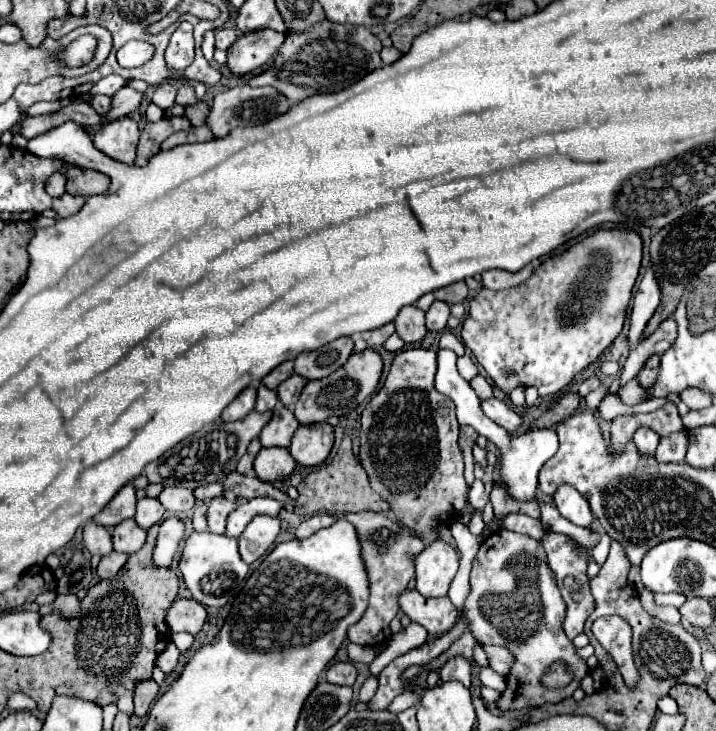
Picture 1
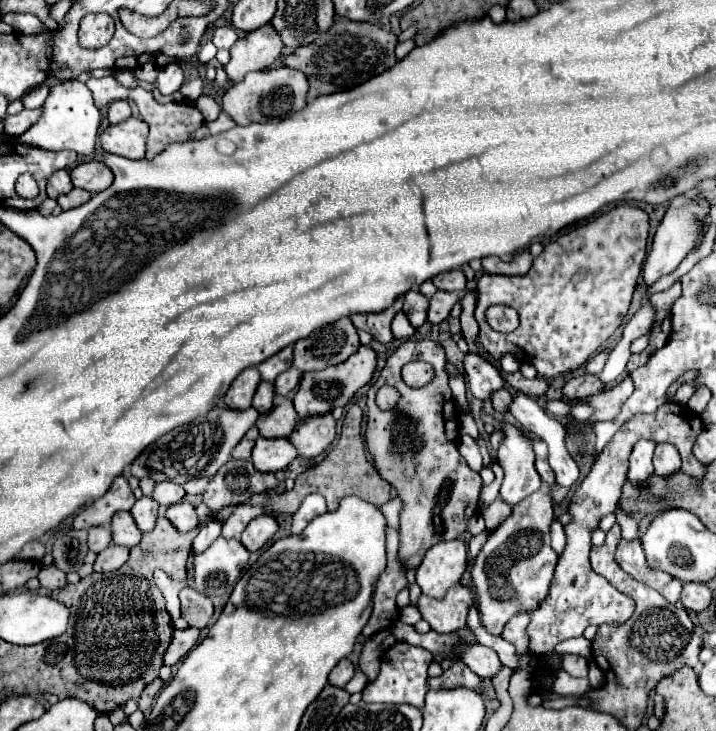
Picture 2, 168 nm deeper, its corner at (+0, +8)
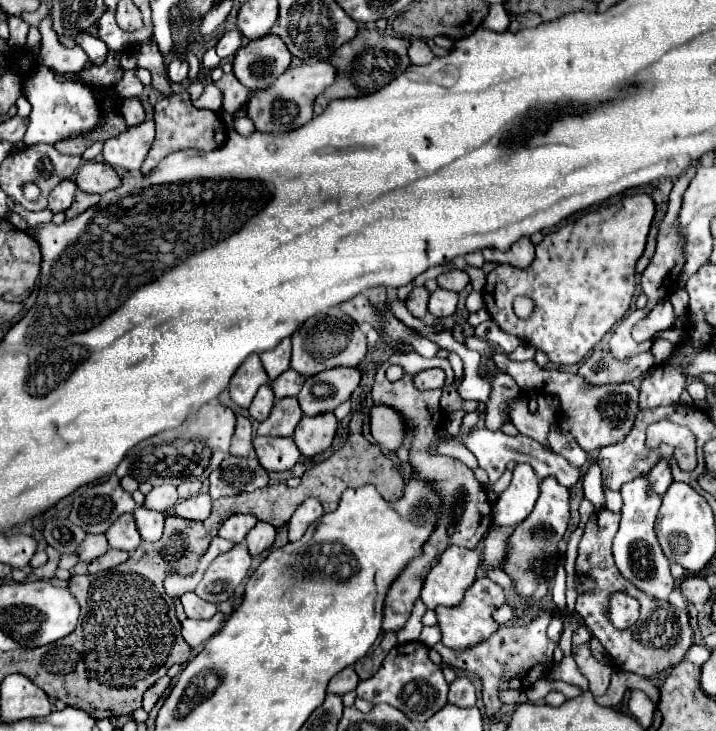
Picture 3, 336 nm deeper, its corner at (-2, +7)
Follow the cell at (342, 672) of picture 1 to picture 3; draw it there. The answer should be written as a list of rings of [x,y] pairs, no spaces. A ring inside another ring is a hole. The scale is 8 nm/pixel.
[[[349,666],[349,668],[345,668],[343,672],[339,672],[337,676],[333,676],[333,678],[331,678],[331,684],[329,684],[327,692],[343,696],[343,694],[347,694],[347,692],[355,690],[355,688],[357,688],[357,684],[359,684],[359,678],[357,678],[355,670]]]

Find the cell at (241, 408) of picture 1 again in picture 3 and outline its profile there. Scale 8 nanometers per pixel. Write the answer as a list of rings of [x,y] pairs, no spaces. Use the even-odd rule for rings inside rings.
[[[259,354],[249,356],[235,372],[235,376],[231,378],[229,384],[229,392],[231,392],[231,400],[241,406],[241,408],[249,408],[251,400],[257,394],[257,388],[269,384],[269,376],[261,366]]]

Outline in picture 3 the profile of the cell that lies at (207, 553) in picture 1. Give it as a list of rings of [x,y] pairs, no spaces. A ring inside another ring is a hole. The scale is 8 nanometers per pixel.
[[[237,544],[233,550],[221,554],[209,566],[203,580],[197,584],[195,594],[199,594],[203,600],[213,604],[231,600],[237,586],[249,574],[249,566],[251,566],[251,556],[247,548]]]

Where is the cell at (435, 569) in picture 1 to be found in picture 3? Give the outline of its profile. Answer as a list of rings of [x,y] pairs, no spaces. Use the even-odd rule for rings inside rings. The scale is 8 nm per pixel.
[[[461,546],[447,548],[423,584],[421,600],[425,606],[431,610],[437,606],[457,606],[475,582],[479,564],[479,552]]]

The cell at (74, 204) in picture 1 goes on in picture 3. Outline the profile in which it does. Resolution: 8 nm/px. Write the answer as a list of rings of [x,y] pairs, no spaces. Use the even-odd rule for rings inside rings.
[[[77,190],[77,192],[75,192],[75,202],[73,202],[73,204],[71,204],[71,208],[65,212],[67,220],[71,220],[71,218],[79,216],[79,214],[81,214],[81,212],[85,212],[87,208],[95,206],[99,200],[101,200],[101,196],[99,196],[99,194],[87,194],[87,192],[83,192],[83,190]]]

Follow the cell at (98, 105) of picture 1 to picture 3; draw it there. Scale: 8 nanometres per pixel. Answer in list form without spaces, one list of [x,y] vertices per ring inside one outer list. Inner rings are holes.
[[[125,98],[121,100],[121,114],[129,126],[137,126],[145,120],[145,110],[139,98]]]

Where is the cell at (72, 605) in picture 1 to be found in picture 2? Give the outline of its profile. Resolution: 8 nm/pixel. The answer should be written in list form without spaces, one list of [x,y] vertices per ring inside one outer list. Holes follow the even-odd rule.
[[[49,565],[49,567],[43,567],[41,569],[41,575],[39,575],[39,581],[41,581],[41,587],[53,591],[53,589],[61,589],[67,585],[67,577],[65,573],[61,573],[55,565]]]

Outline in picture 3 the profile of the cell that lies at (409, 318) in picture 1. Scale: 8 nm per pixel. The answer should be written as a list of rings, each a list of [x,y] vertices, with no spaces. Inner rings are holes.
[[[419,286],[419,288],[413,288],[413,292],[407,296],[405,304],[409,308],[409,312],[415,316],[415,318],[423,318],[427,314],[427,302],[429,302],[429,290],[425,286]]]

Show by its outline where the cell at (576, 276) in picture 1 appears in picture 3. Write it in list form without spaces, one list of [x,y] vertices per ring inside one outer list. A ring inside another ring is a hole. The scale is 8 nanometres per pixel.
[[[637,192],[631,196],[623,196],[623,200],[615,204],[591,210],[577,220],[547,232],[545,238],[537,244],[537,256],[531,266],[511,268],[511,264],[499,264],[493,272],[489,272],[487,284],[483,288],[483,300],[491,318],[505,332],[515,334],[535,348],[541,348],[553,364],[577,364],[627,312],[635,292],[635,264],[645,250],[653,214],[653,198],[649,194]],[[517,296],[531,296],[535,300],[535,310],[527,320],[517,318],[513,312],[513,300]]]

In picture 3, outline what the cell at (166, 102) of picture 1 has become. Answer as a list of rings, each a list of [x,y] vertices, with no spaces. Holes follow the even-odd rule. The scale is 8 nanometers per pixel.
[[[173,60],[167,68],[167,76],[171,82],[183,82],[187,78],[189,72],[189,64],[185,60]]]

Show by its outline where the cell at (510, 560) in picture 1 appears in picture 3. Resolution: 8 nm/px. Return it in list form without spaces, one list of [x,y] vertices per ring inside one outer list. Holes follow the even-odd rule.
[[[547,476],[541,480],[541,496],[533,508],[533,512],[515,528],[513,536],[509,538],[511,552],[507,554],[507,562],[503,570],[513,578],[517,594],[521,598],[531,596],[539,586],[539,570],[535,570],[533,562],[547,560],[547,568],[543,568],[543,576],[547,572],[553,572],[553,564],[557,560],[557,542],[563,538],[569,524],[569,488],[561,486],[553,476]]]

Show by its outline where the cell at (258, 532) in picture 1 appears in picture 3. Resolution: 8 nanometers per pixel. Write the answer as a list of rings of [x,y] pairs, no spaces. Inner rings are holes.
[[[257,522],[247,534],[247,550],[251,556],[257,556],[263,550],[271,548],[273,540],[275,540],[275,528],[267,522]]]

